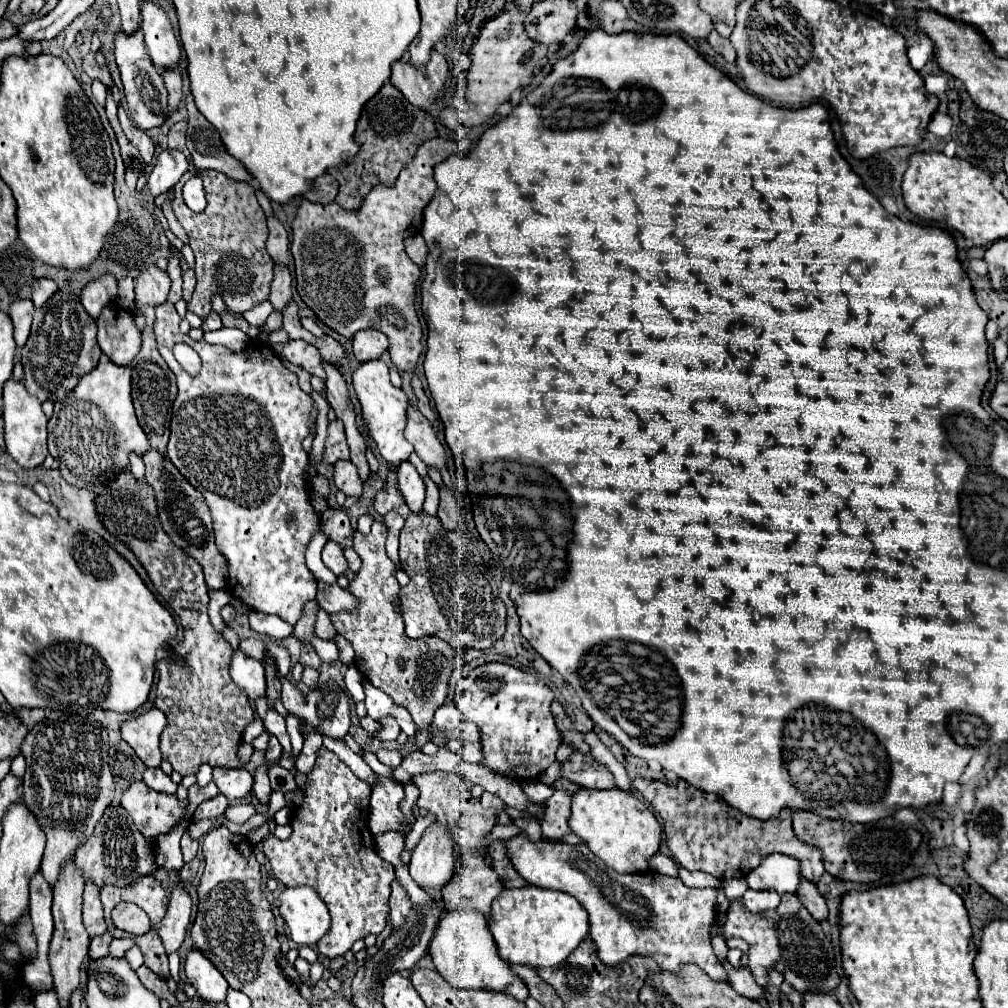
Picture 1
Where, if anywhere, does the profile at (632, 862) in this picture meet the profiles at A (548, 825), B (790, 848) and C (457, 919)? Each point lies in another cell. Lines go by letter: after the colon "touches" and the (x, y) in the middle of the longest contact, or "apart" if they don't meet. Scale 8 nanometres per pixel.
A: touches (570, 813)
B: touches (662, 827)
C: apart

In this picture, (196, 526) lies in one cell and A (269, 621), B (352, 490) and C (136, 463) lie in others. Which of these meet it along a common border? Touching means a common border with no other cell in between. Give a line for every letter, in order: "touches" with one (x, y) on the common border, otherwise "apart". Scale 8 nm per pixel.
A: apart
B: apart
C: touches (144, 465)

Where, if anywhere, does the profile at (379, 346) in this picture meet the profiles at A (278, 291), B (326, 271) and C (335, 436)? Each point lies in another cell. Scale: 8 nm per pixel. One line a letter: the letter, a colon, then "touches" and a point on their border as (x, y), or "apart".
A: apart
B: touches (377, 330)
C: apart

